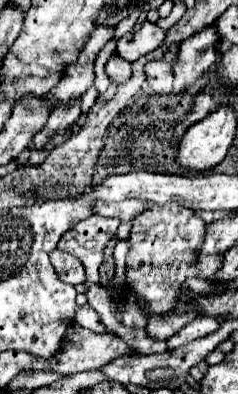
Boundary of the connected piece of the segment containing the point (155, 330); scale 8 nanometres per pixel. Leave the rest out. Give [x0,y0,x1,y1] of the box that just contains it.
[146,310,196,340]

